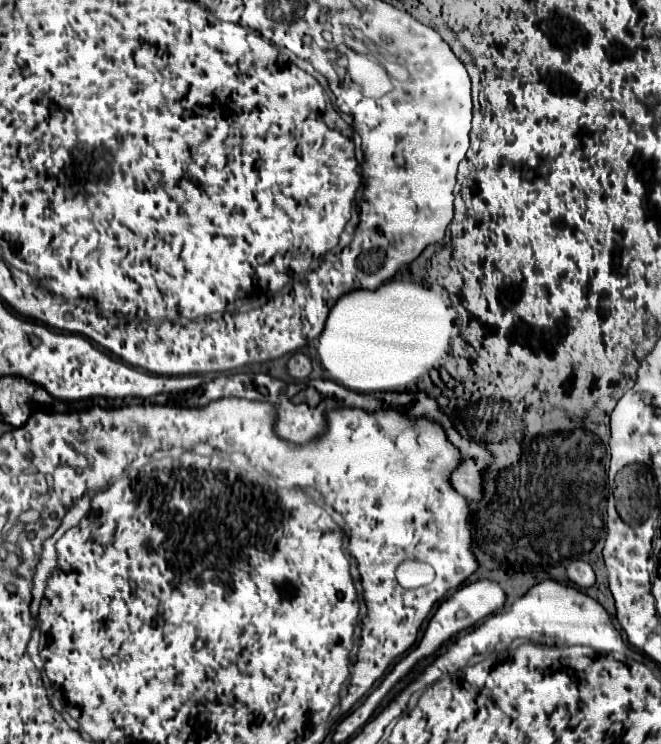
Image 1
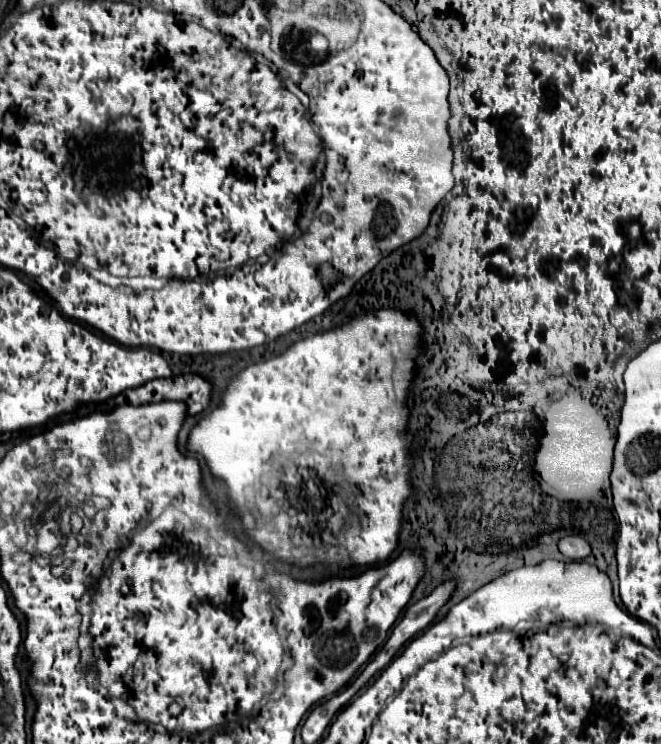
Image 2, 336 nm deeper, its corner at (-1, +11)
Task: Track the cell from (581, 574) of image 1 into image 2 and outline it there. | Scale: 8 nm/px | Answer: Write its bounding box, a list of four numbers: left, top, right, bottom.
[558,535,590,561]

